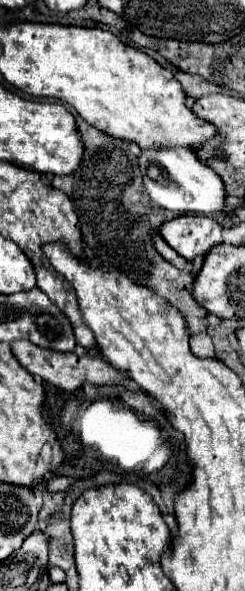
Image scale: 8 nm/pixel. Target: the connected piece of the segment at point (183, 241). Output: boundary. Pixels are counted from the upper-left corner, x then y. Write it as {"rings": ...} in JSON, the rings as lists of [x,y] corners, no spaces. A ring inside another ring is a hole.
{"rings":[[[197,214],[177,216],[159,228],[163,240],[185,260],[203,256],[211,246],[221,244],[221,232],[223,228],[213,218]]]}

